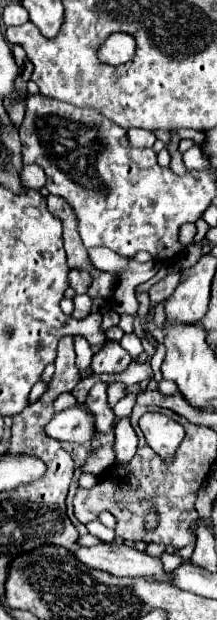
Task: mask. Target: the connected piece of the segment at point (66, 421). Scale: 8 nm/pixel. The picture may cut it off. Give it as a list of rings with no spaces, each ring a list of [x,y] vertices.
[[[68,408],[64,412],[54,414],[54,418],[44,426],[48,438],[58,442],[80,442],[90,444],[96,428],[94,428],[94,414],[86,408]]]

